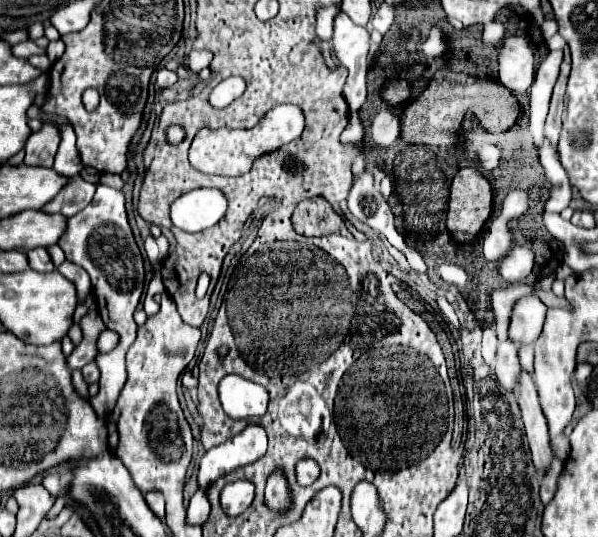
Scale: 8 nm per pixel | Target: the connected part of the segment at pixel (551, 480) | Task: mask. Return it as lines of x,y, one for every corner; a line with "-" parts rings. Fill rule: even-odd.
553,456
551,466
549,466
547,474
543,474
543,478
541,478
541,488
539,488
539,496
541,496
543,506
547,506
547,504
553,500
553,496
555,496
555,492
557,492
557,480
559,480
561,470
563,470
563,460

